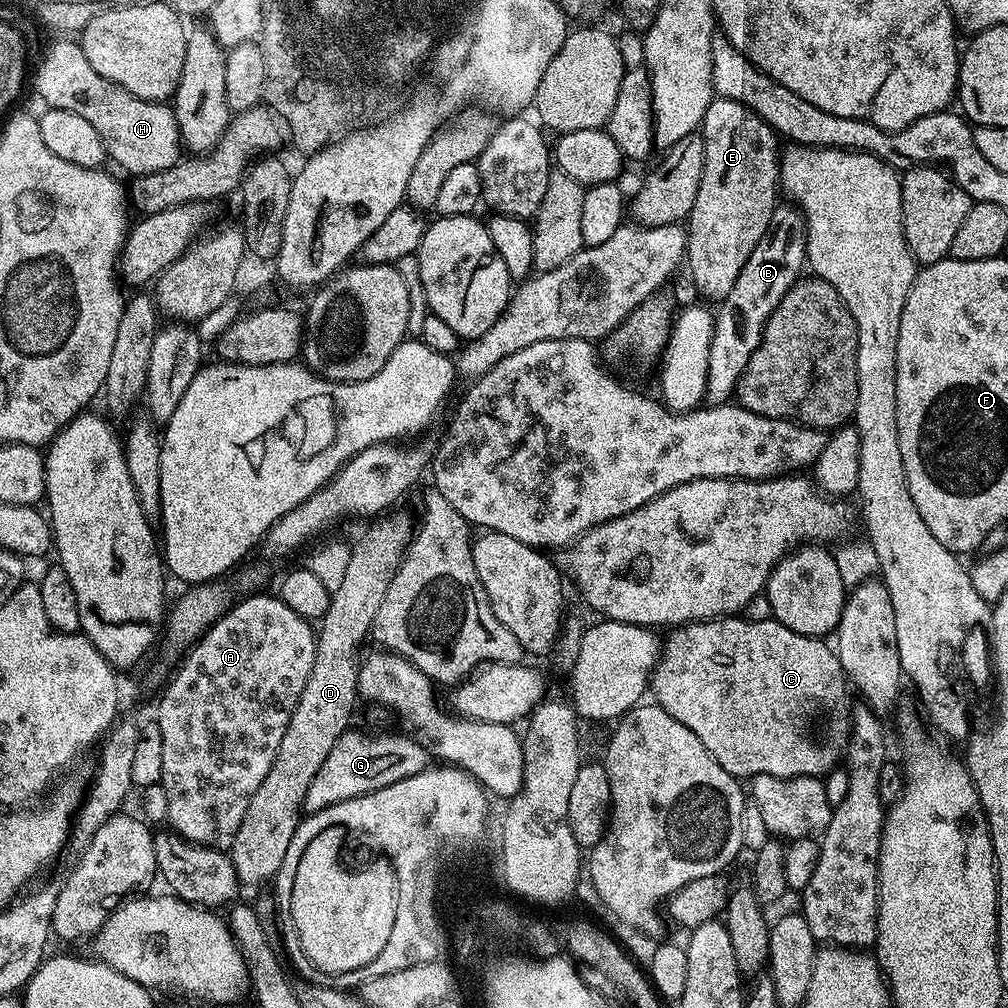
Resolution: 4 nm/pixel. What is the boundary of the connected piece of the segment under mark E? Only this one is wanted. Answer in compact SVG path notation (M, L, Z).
M713 99L710 107L706 110L706 118L702 125L702 135L704 138L704 165L702 166L702 182L698 186L698 198L694 198L694 206L690 210L686 221L686 231L688 233L688 251L686 253L686 272L692 275L692 284L705 296L705 301L713 300L719 302L726 298L726 294L730 294L730 289L734 286L734 282L738 282L738 274L742 274L742 266L746 266L746 258L750 258L750 254L754 254L754 246L758 246L758 242L766 234L766 230L770 226L770 218L774 214L774 210L778 206L778 199L782 189L780 186L780 157L782 155L782 140L773 128L766 122L762 122L762 118L758 118L758 114L754 114L754 110L750 110L746 106L742 106L742 102L734 102L733 100Z

